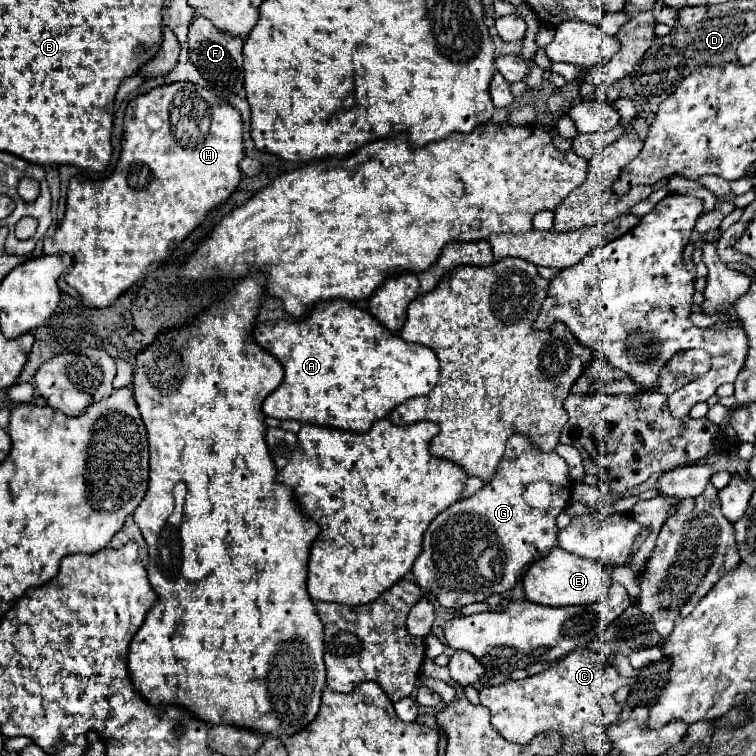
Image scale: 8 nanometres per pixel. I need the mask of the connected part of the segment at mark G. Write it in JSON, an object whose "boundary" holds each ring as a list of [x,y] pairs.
{"boundary":[[[514,433],[508,439],[506,455],[498,465],[496,475],[472,497],[460,499],[442,511],[424,533],[424,547],[414,563],[414,581],[436,595],[438,603],[448,609],[458,609],[468,603],[484,601],[494,593],[504,593],[516,585],[522,569],[536,557],[544,557],[556,547],[556,515],[570,505],[572,481],[566,461],[556,451],[540,451],[528,435]]]}

